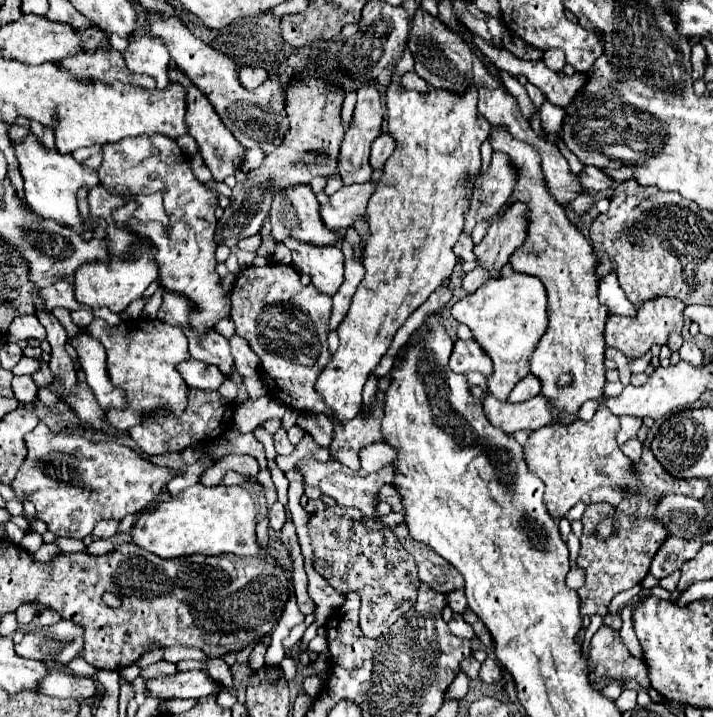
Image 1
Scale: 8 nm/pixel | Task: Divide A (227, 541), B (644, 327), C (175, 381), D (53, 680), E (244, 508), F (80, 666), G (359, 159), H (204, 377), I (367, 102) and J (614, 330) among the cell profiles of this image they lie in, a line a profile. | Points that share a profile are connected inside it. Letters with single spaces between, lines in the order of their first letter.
A E
B J
C
D
F
G I
H

